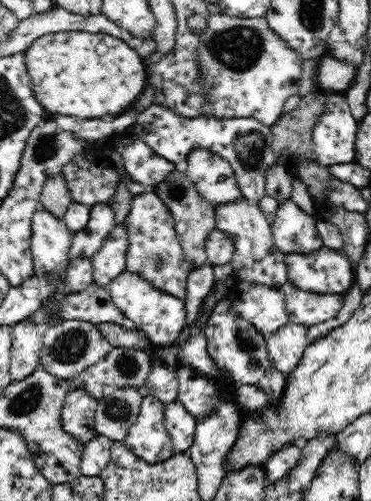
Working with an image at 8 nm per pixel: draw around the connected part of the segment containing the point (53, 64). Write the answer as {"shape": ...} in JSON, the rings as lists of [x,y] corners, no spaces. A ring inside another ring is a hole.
{"shape":[[[78,31],[47,33],[25,51],[25,66],[37,100],[51,115],[61,113],[85,120],[123,113],[137,101],[147,85],[143,59],[121,38]]]}

